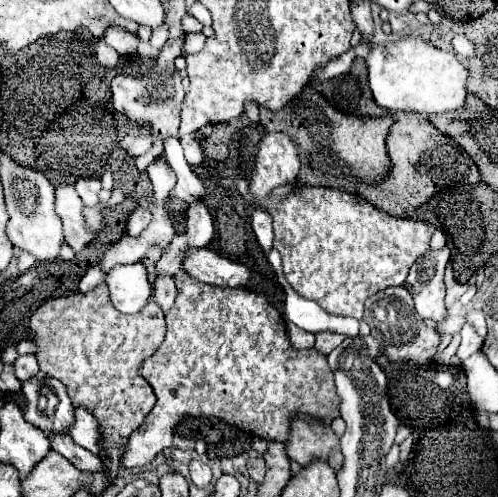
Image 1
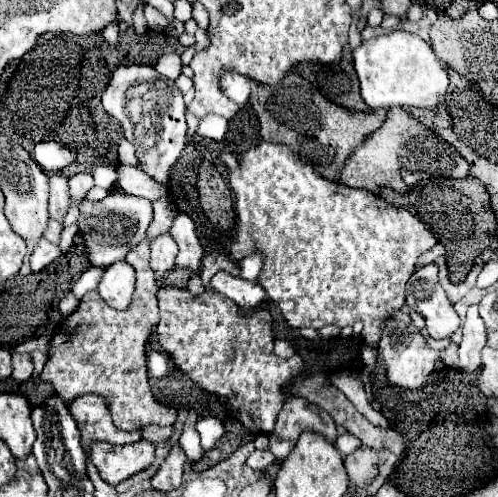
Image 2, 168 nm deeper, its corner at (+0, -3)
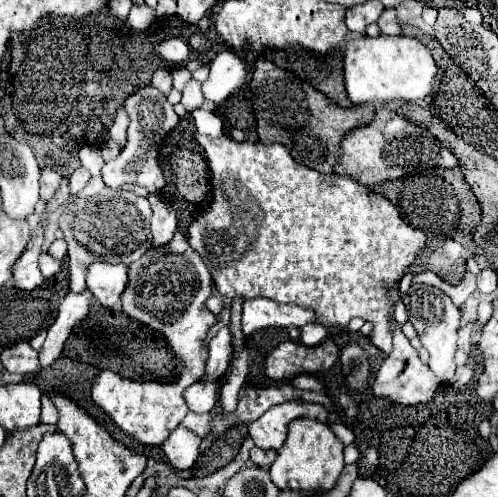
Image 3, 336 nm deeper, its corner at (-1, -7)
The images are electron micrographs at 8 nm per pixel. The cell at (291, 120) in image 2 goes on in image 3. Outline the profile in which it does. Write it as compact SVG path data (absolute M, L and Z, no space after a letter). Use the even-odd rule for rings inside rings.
M259 59L255 63L249 89L253 93L253 113L257 119L259 141L265 145L285 145L295 161L321 173L333 173L333 167L339 159L339 139L347 131L369 123L375 115L375 107L371 103L339 107L307 81L285 69L279 69L267 59Z

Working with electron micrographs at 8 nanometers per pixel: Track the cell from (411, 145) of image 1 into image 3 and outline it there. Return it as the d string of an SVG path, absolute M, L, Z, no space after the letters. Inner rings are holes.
M375 109L375 119L363 127L355 127L341 139L341 159L335 165L335 173L349 175L375 191L375 183L401 179L415 171L427 171L427 167L457 167L455 155L443 147L427 129L403 119L395 111Z

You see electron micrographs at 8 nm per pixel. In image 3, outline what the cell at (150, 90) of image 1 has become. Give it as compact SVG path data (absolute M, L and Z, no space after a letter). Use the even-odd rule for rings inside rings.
M155 87L139 89L125 101L125 107L131 119L129 129L127 129L127 145L117 159L107 161L103 165L101 177L105 185L115 187L115 189L125 183L137 183L145 187L149 193L155 193L161 187L165 187L165 175L159 165L159 145L163 143L163 137L179 123L179 117L175 115L173 107L167 103L167 97L159 93ZM153 139L155 139L155 153L153 153Z

